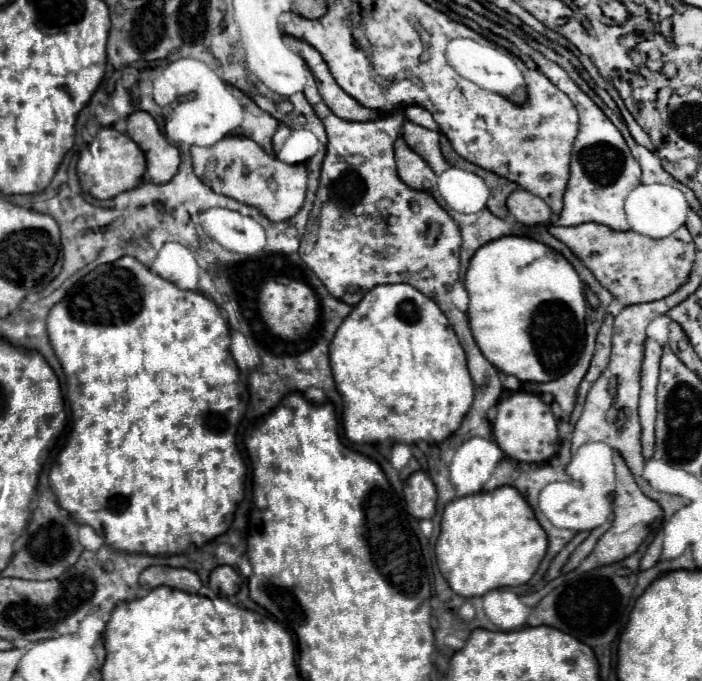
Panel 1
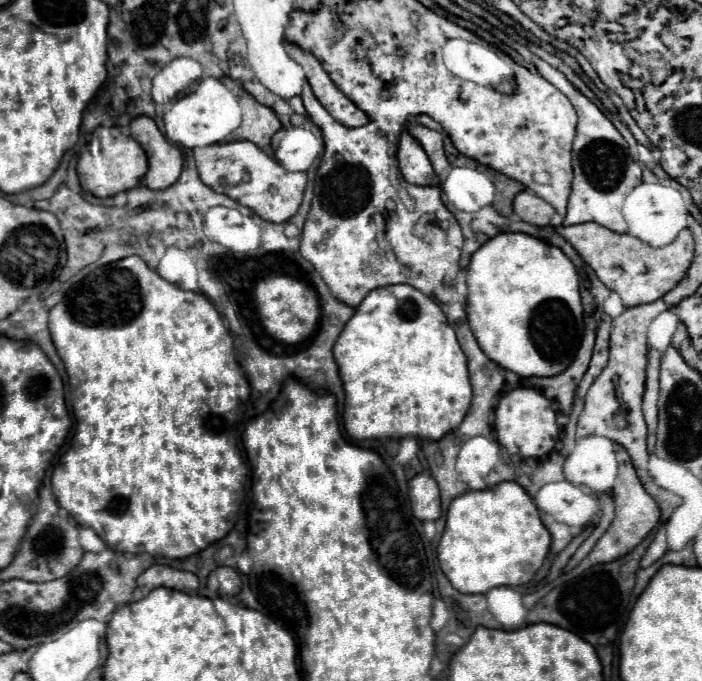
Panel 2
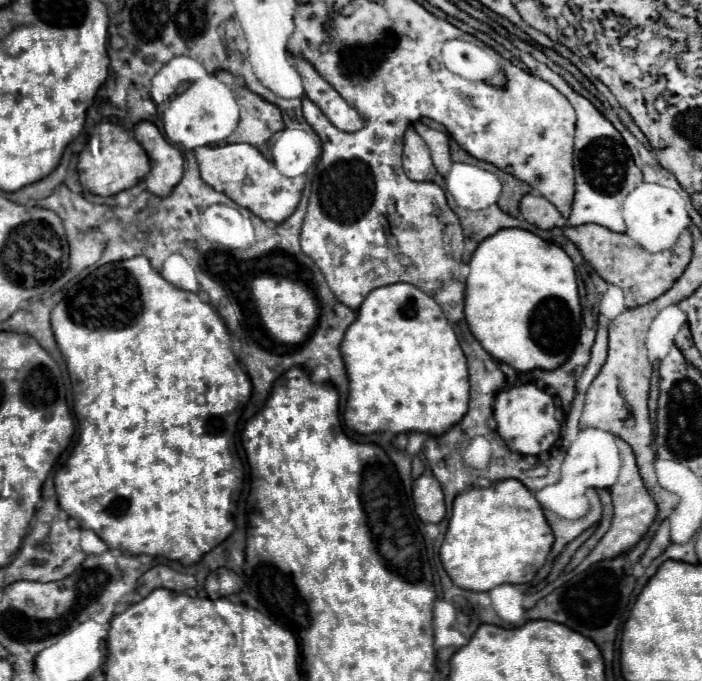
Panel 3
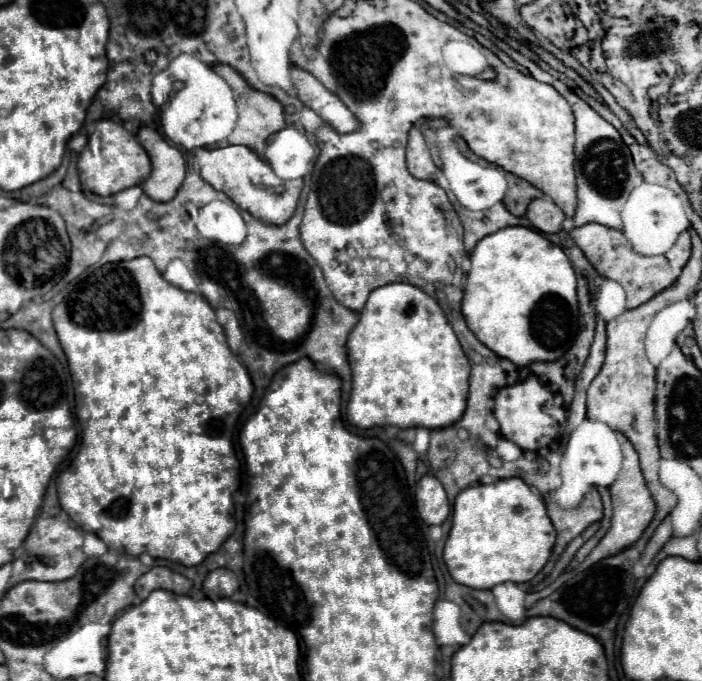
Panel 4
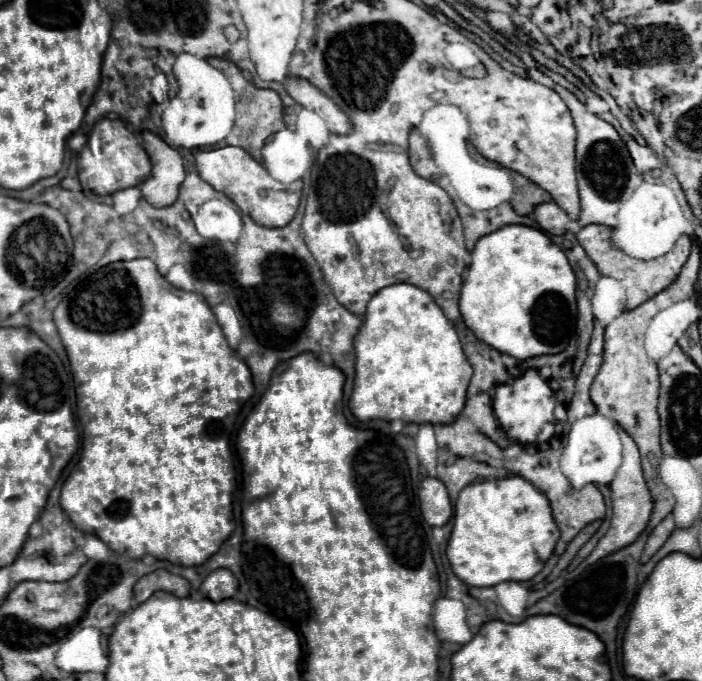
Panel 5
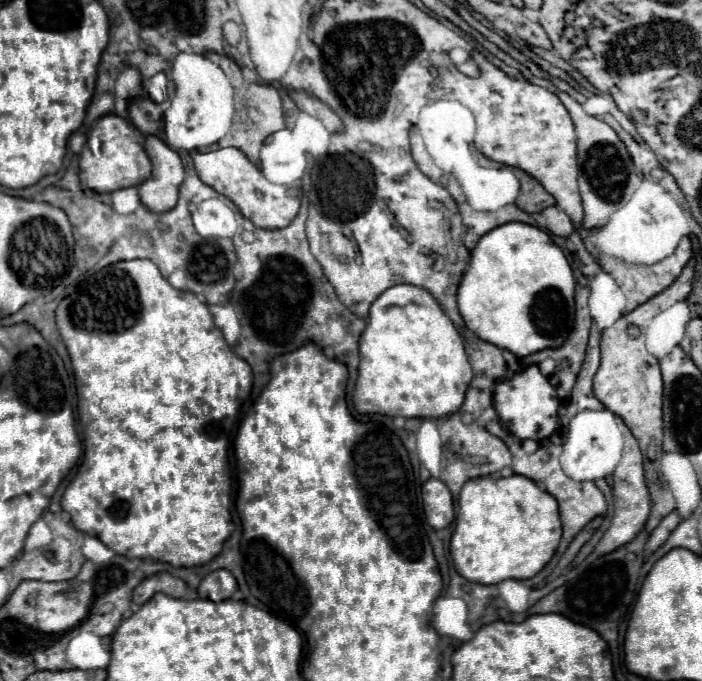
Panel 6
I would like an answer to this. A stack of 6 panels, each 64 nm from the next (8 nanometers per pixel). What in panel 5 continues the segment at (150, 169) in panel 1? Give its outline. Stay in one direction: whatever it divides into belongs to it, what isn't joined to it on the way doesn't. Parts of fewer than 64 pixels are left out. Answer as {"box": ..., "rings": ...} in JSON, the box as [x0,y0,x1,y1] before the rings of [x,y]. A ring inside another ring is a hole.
{"box":[140,132,184,206],"rings":[[[142,132],[142,146],[150,156],[152,174],[140,184],[142,196],[152,206],[170,206],[178,198],[180,184],[184,180],[184,162],[179,151],[168,146],[154,132]]]}

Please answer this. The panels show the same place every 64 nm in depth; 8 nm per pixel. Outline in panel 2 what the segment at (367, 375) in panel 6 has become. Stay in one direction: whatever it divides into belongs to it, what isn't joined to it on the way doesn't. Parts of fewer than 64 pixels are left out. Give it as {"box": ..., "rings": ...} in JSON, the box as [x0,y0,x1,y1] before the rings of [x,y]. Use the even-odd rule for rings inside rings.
{"box":[334,284,472,440],"rings":[[[408,284],[382,286],[372,290],[356,308],[354,316],[344,324],[334,344],[336,364],[340,364],[340,380],[346,392],[344,428],[354,440],[370,438],[408,438],[440,440],[456,430],[466,416],[472,400],[472,386],[466,368],[466,356],[456,340],[440,306],[420,290]]]}

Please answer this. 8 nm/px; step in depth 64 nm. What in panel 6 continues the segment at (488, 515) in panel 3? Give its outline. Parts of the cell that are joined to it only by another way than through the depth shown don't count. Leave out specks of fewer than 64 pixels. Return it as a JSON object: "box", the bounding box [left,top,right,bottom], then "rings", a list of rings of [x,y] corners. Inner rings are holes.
{"box":[450,476,562,584],"rings":[[[510,476],[510,478],[474,478],[468,480],[458,498],[458,514],[456,514],[456,528],[450,540],[450,556],[460,576],[476,584],[498,584],[502,580],[526,580],[538,574],[552,554],[558,548],[562,538],[562,524],[558,516],[558,502],[544,490],[538,488],[526,476]]]}

